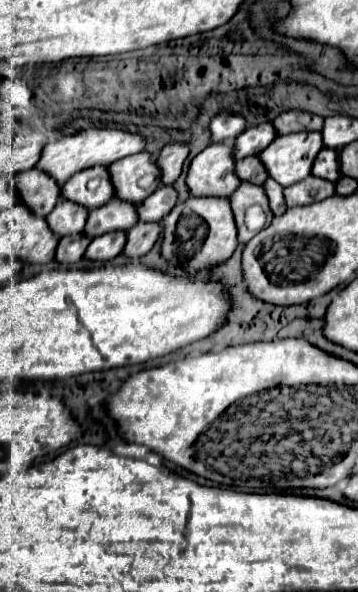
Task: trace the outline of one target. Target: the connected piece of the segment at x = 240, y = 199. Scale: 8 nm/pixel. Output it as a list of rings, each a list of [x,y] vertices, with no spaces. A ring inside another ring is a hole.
[[[241,183],[237,187],[237,191],[231,195],[231,209],[233,209],[233,217],[235,217],[235,223],[237,223],[237,231],[239,231],[239,243],[247,243],[255,235],[253,231],[249,231],[245,227],[245,209],[251,207],[251,205],[261,205],[265,209],[267,217],[269,219],[273,217],[271,211],[269,211],[269,203],[267,203],[263,187]]]

